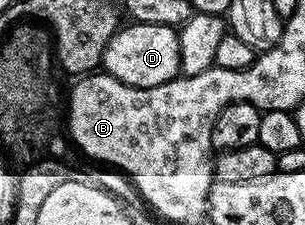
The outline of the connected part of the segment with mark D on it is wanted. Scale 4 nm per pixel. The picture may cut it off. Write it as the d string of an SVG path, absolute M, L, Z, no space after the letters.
M131 22L116 31L103 53L102 69L133 88L157 88L180 77L179 36L174 26Z

